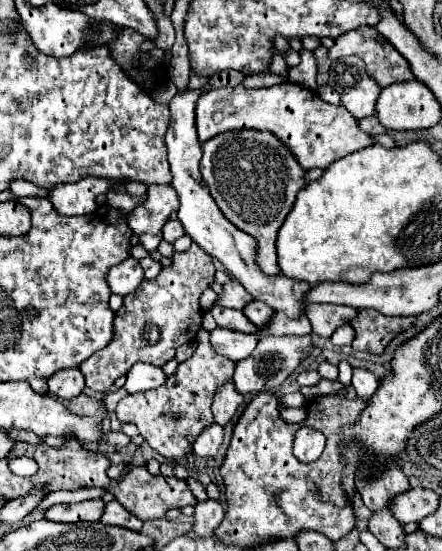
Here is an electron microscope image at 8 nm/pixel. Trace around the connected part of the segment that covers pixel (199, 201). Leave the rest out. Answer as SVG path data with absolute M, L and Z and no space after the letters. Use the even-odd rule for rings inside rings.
M187 89L185 93L177 93L177 97L173 97L173 101L169 103L171 109L171 121L167 127L167 135L165 135L165 143L169 149L169 163L171 163L171 173L173 173L173 189L179 195L181 207L179 207L179 221L185 229L185 233L203 249L207 251L211 257L219 259L227 273L231 273L245 289L247 293L251 293L257 301L263 301L265 305L269 305L273 311L283 311L287 317L291 319L299 319L301 313L305 313L305 295L311 289L311 285L303 283L303 281L295 281L295 279L287 279L283 275L273 275L267 277L259 271L259 267L255 267L255 259L253 259L253 251L255 251L255 239L243 231L239 231L235 225L231 225L231 221L227 221L223 217L223 213L219 211L217 203L211 199L209 191L207 191L207 183L203 183L203 177L199 173L199 161L201 161L201 143L197 139L197 129L195 129L195 105L199 99L201 91L191 91Z

